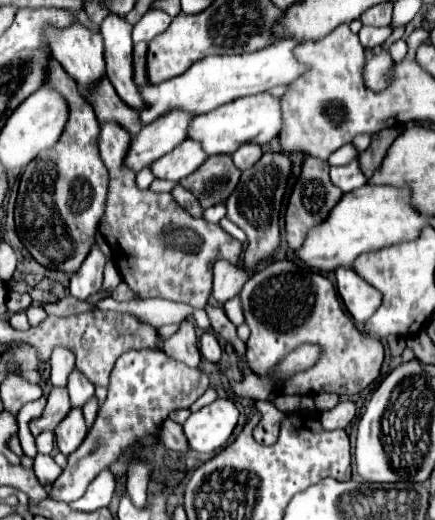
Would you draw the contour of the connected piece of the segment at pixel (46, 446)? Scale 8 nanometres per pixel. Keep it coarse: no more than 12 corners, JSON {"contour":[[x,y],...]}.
{"contour":[[41,432],[35,438],[37,454],[53,452],[53,434]]}

